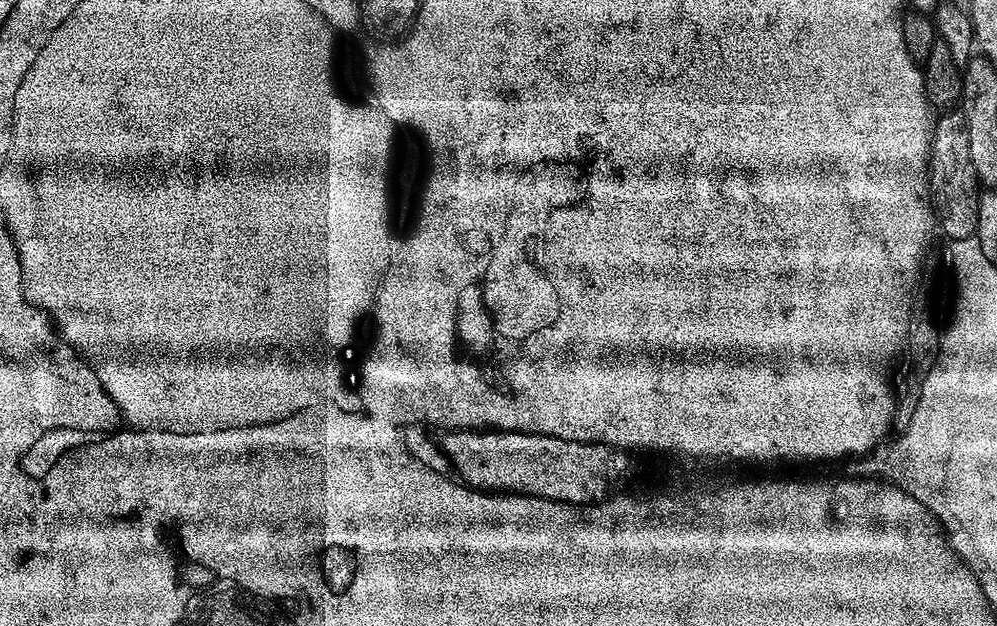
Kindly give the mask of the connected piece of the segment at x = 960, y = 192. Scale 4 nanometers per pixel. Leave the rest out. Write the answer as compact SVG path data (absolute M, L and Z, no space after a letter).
M948 110L944 116L932 125L932 145L928 151L928 188L932 191L932 207L938 228L948 235L949 241L961 240L967 236L975 236L978 226L978 210L980 209L981 185L976 179L974 164L970 158L970 141L964 113L960 110Z

